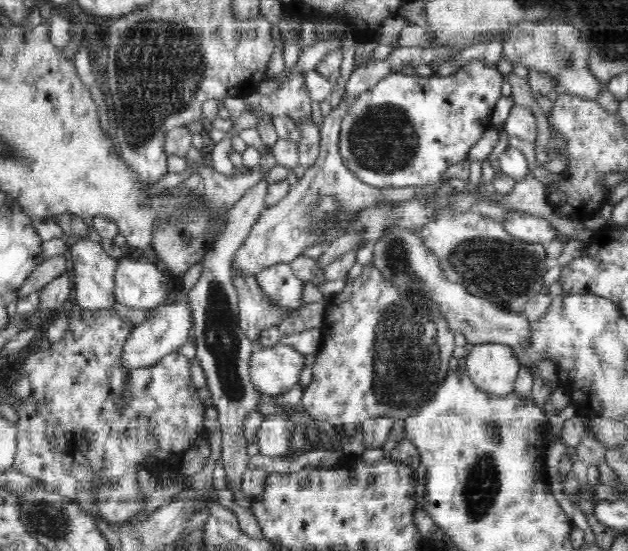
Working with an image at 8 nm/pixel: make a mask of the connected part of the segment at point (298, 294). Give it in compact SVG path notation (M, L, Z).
M279 262L268 266L258 272L256 277L270 303L284 308L287 318L304 305L301 298L307 283L293 273L289 263Z

